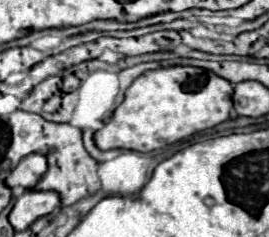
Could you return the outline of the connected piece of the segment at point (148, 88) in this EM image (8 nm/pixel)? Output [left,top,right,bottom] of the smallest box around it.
[95,67,233,153]

